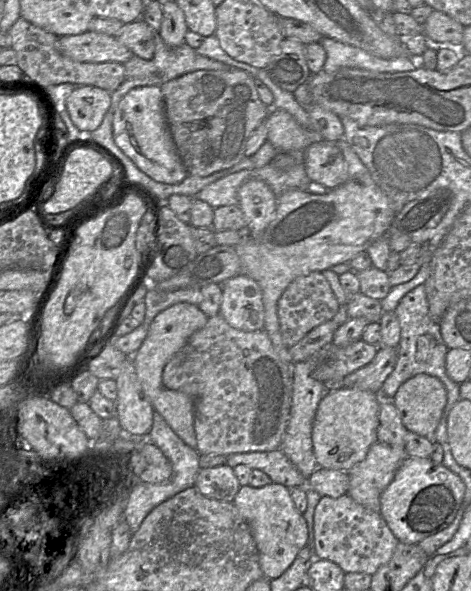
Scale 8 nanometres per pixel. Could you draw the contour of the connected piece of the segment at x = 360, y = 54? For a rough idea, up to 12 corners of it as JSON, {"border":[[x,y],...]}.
{"border":[[328,37],[323,71],[343,67],[379,73],[413,71],[410,55],[383,59]]}

